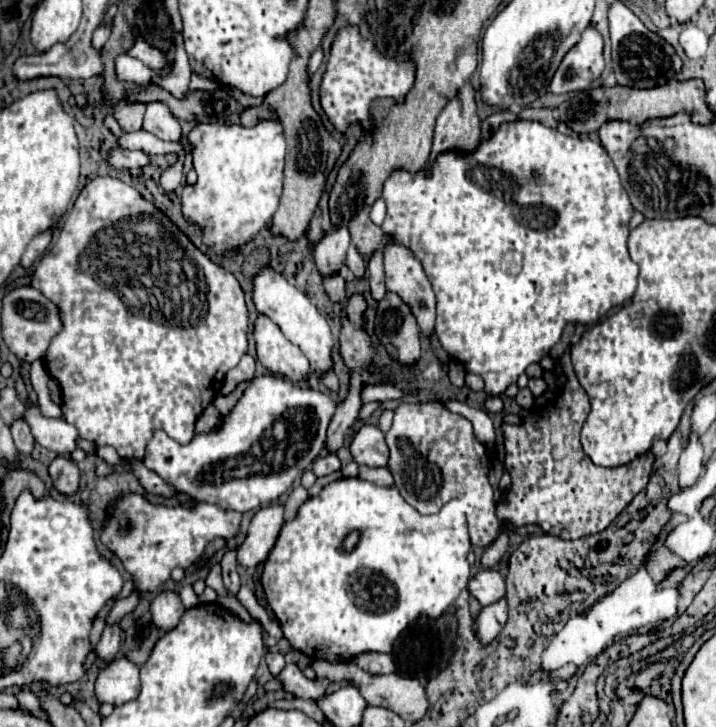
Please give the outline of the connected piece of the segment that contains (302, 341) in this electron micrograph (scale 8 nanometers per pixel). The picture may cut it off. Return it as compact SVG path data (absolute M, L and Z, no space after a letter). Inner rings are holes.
M263 268L259 274L253 278L253 300L255 306L261 314L269 316L281 332L291 340L295 346L301 348L301 352L307 356L311 364L311 374L321 380L329 370L333 370L333 360L331 360L331 350L333 350L333 336L327 320L319 314L319 310L309 302L309 298L291 286L279 272L273 268Z

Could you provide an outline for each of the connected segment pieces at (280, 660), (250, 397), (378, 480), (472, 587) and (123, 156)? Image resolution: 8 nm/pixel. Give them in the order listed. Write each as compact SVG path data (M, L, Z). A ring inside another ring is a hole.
M267 652L267 656L265 656L265 660L267 660L267 666L269 666L269 672L273 674L273 676L277 676L283 668L285 668L285 656L283 654L279 654L279 652Z
M259 376L249 382L243 398L237 402L231 414L223 418L223 424L215 432L197 434L189 444L181 446L175 440L171 440L165 432L157 430L151 442L147 444L147 454L143 458L143 464L149 470L155 470L175 490L193 496L197 502L211 502L221 508L227 510L231 508L237 512L255 510L269 502L275 502L281 494L285 494L293 486L295 478L313 464L313 460L319 456L323 448L325 430L333 414L335 414L335 402L323 392L295 386L285 378Z
M361 466L359 478L369 480L369 482L373 482L373 484L377 484L377 486L385 486L385 488L389 488L389 486L395 484L395 482L393 482L393 476L391 476L391 472L389 472L387 468L369 468L369 466Z
M485 568L481 572L477 572L471 580L469 580L469 592L471 596L475 596L483 606L493 604L501 598L505 598L505 578L491 568Z
M111 148L107 152L107 162L109 162L111 168L123 172L123 170L147 166L149 158L143 152L131 152L131 150L125 150L125 148Z

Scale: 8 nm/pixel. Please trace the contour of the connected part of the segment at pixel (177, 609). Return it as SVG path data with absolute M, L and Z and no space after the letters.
M161 592L153 602L151 602L151 616L153 624L161 628L163 632L169 632L179 624L179 618L183 616L185 608L181 604L181 598L175 592Z

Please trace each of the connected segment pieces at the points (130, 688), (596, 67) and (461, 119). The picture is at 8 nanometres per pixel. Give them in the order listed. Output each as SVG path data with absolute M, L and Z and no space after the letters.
M127 658L113 660L95 682L95 692L99 702L107 702L113 706L121 706L125 702L135 700L139 696L139 666L129 662Z
M589 26L581 40L565 54L549 84L549 90L553 94L587 90L591 82L599 78L603 68L603 38L593 26Z
M465 84L459 90L459 96L453 98L437 118L429 162L433 162L435 156L449 150L463 154L475 152L479 142L481 122L477 118L475 90L471 84Z

